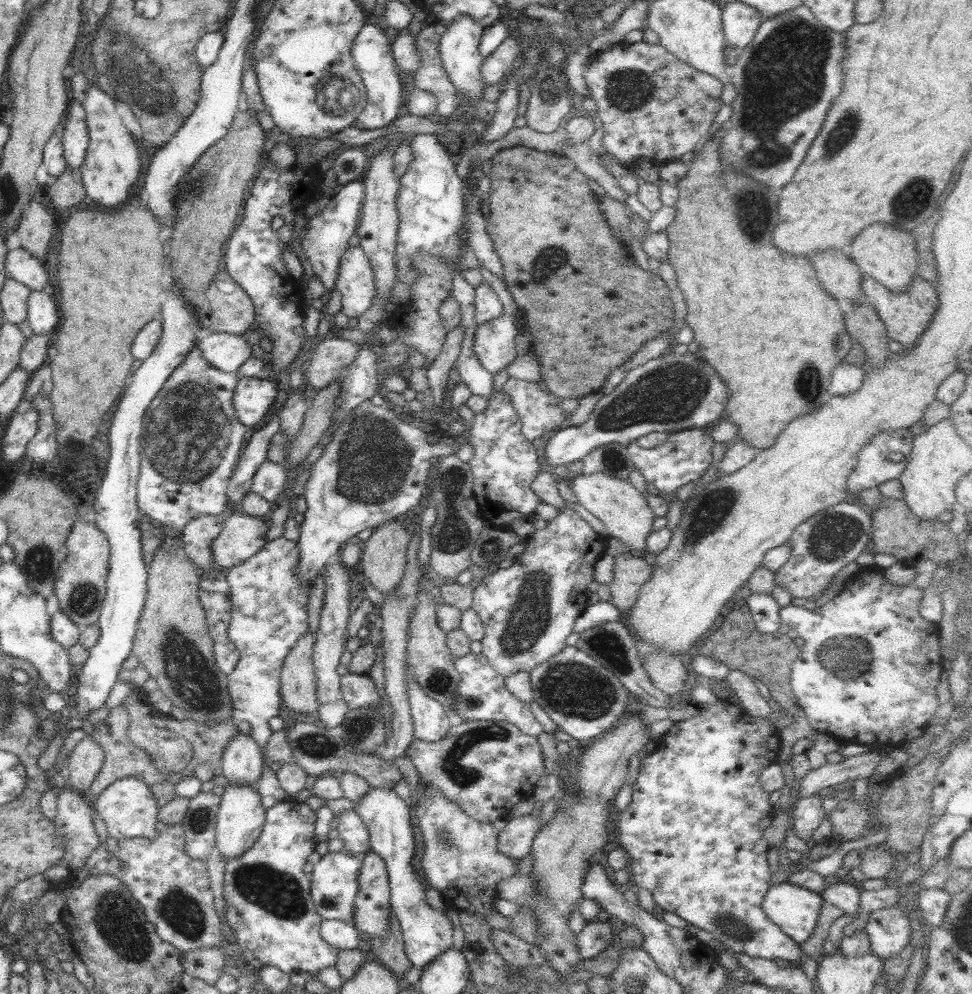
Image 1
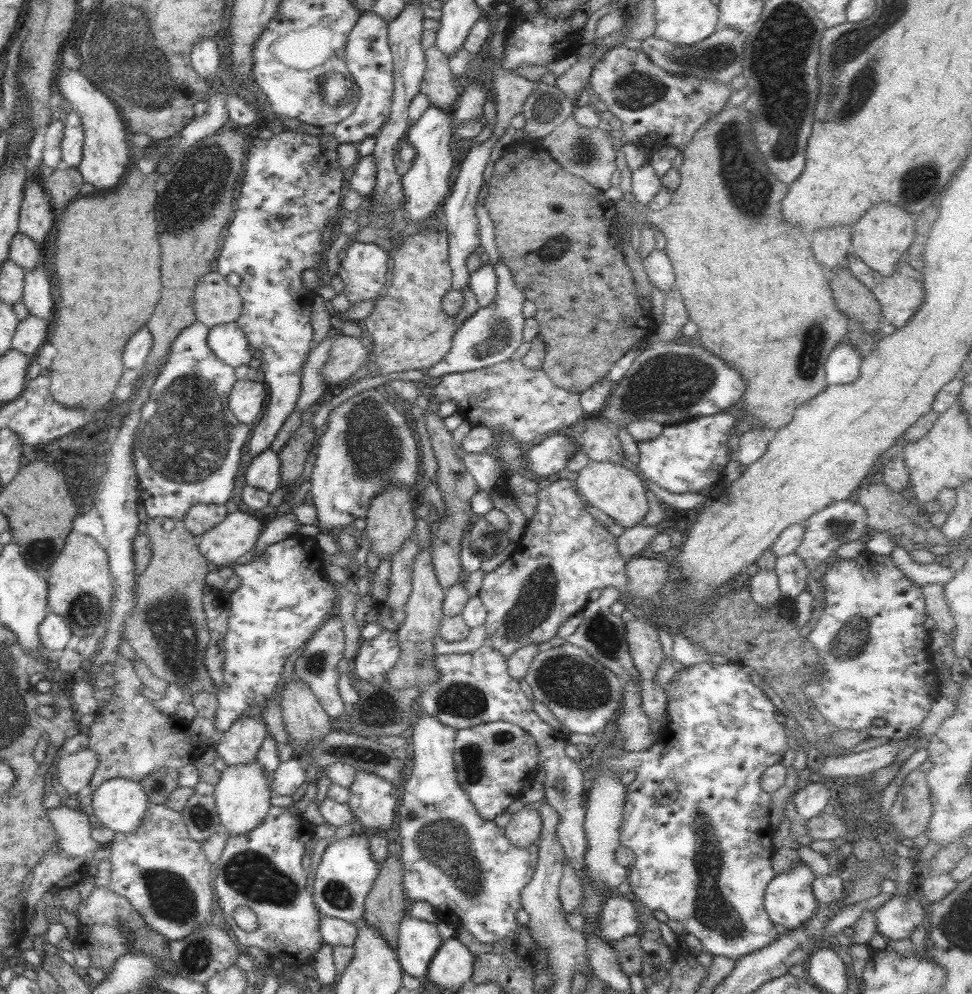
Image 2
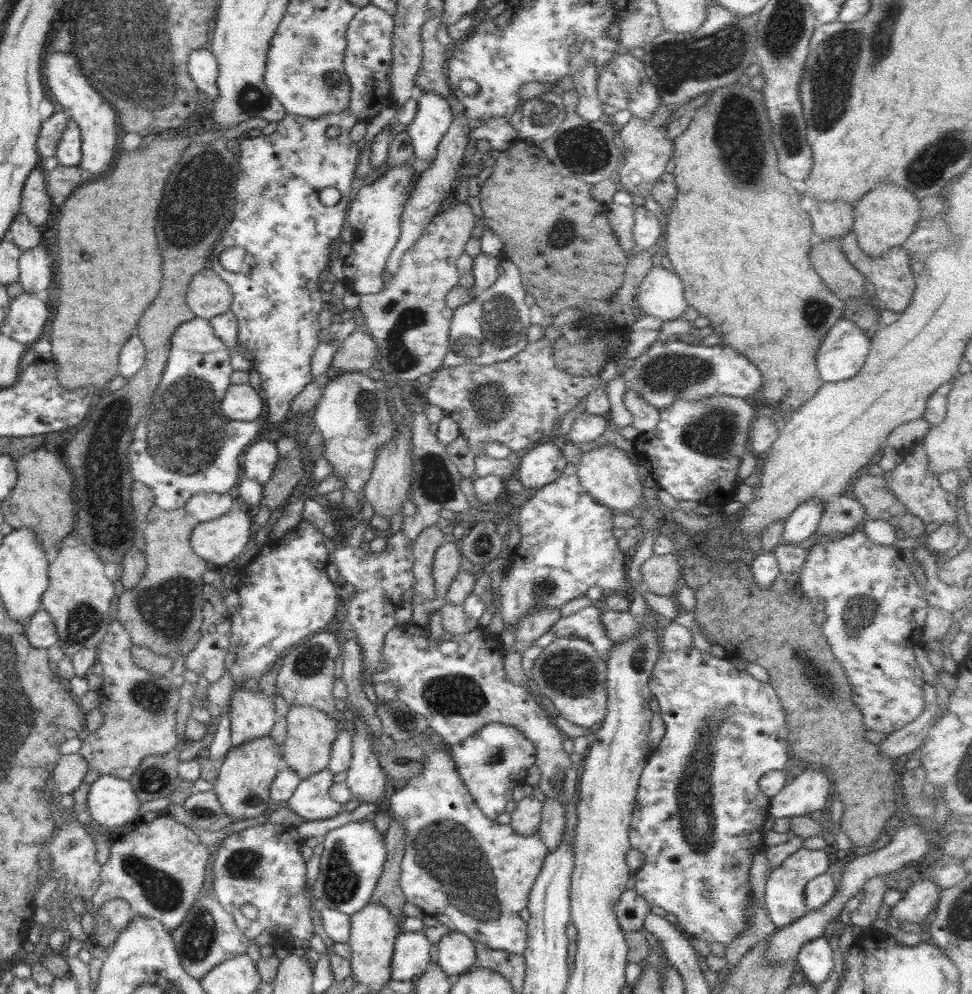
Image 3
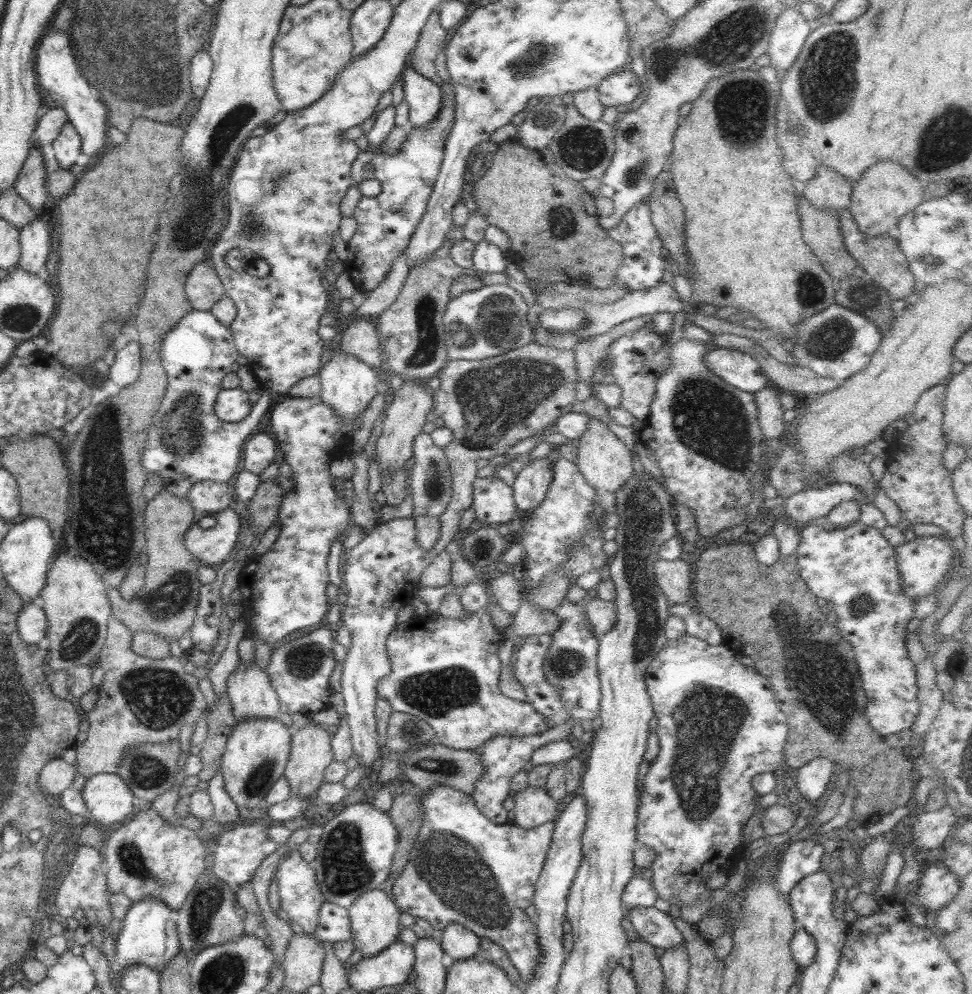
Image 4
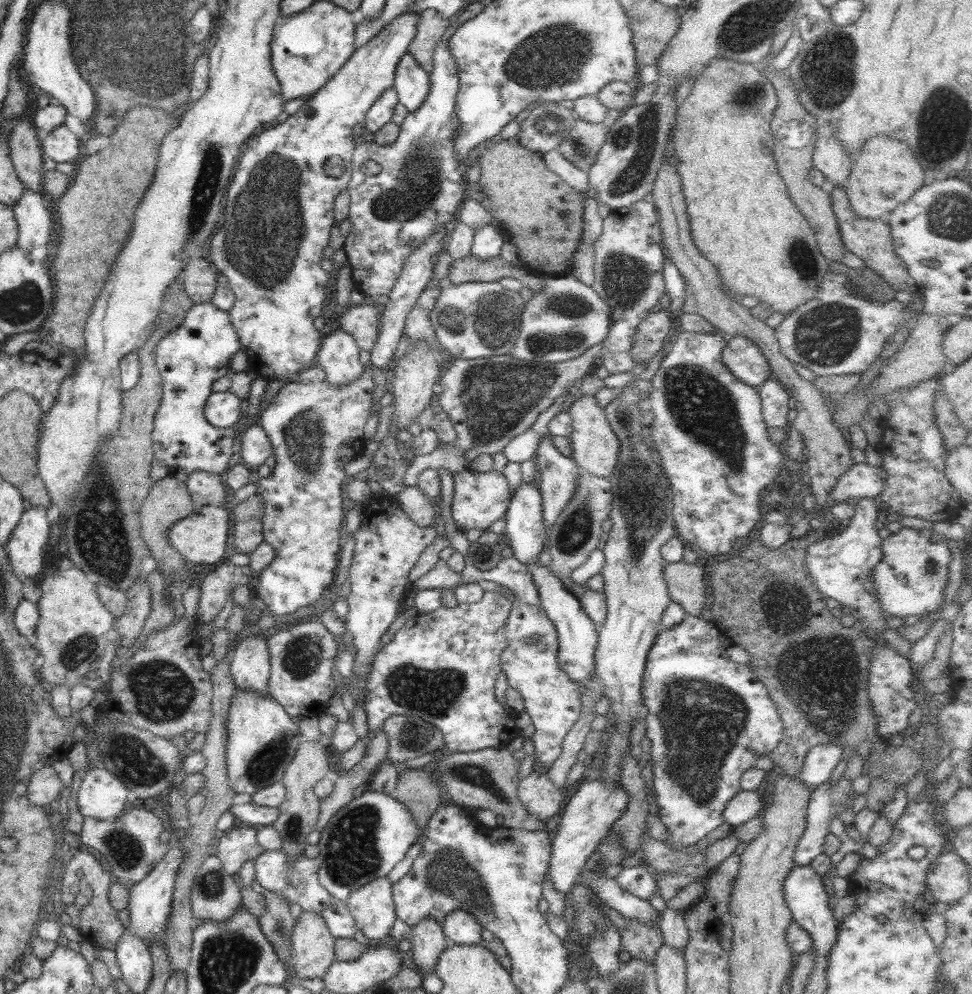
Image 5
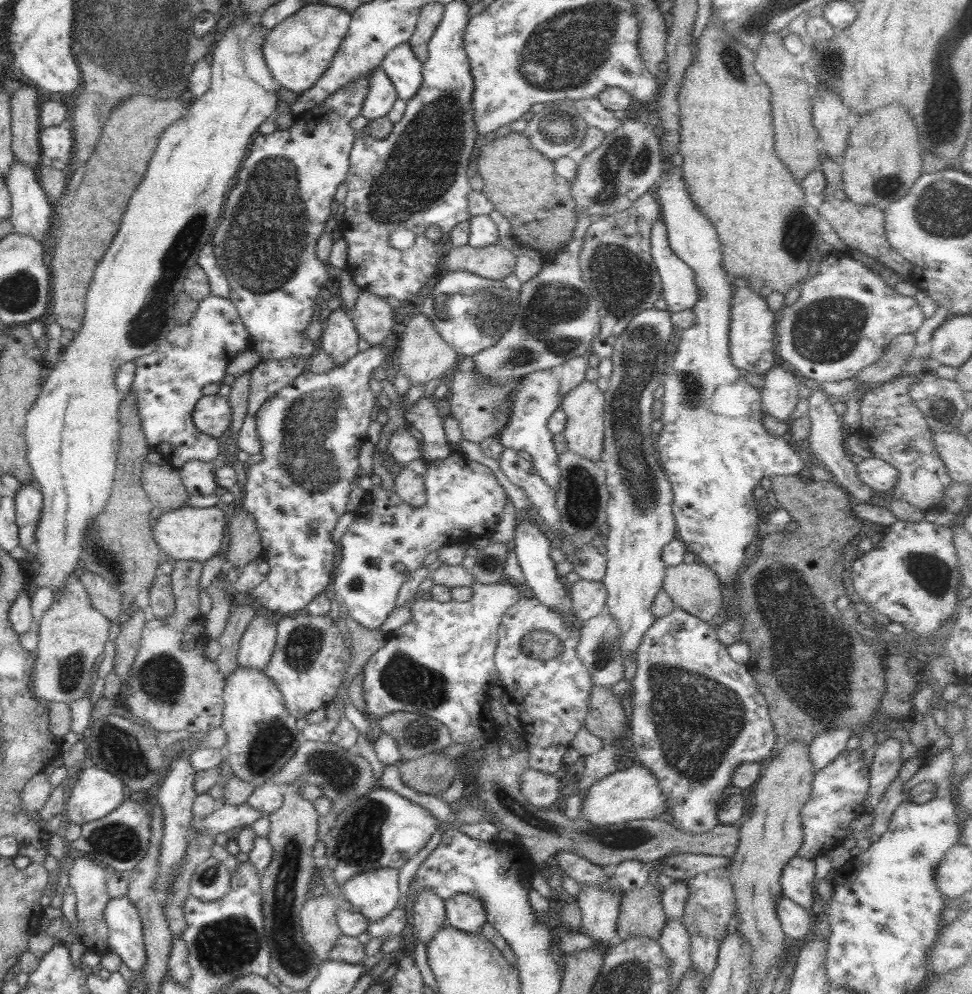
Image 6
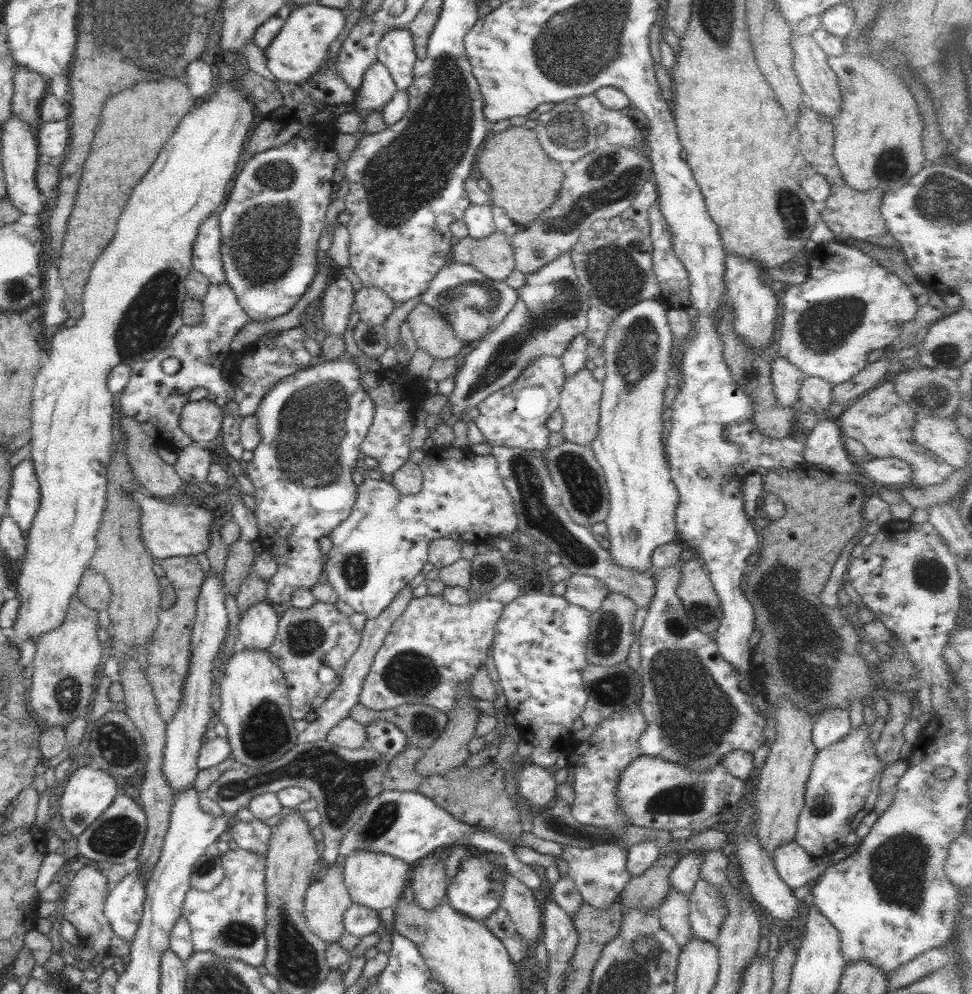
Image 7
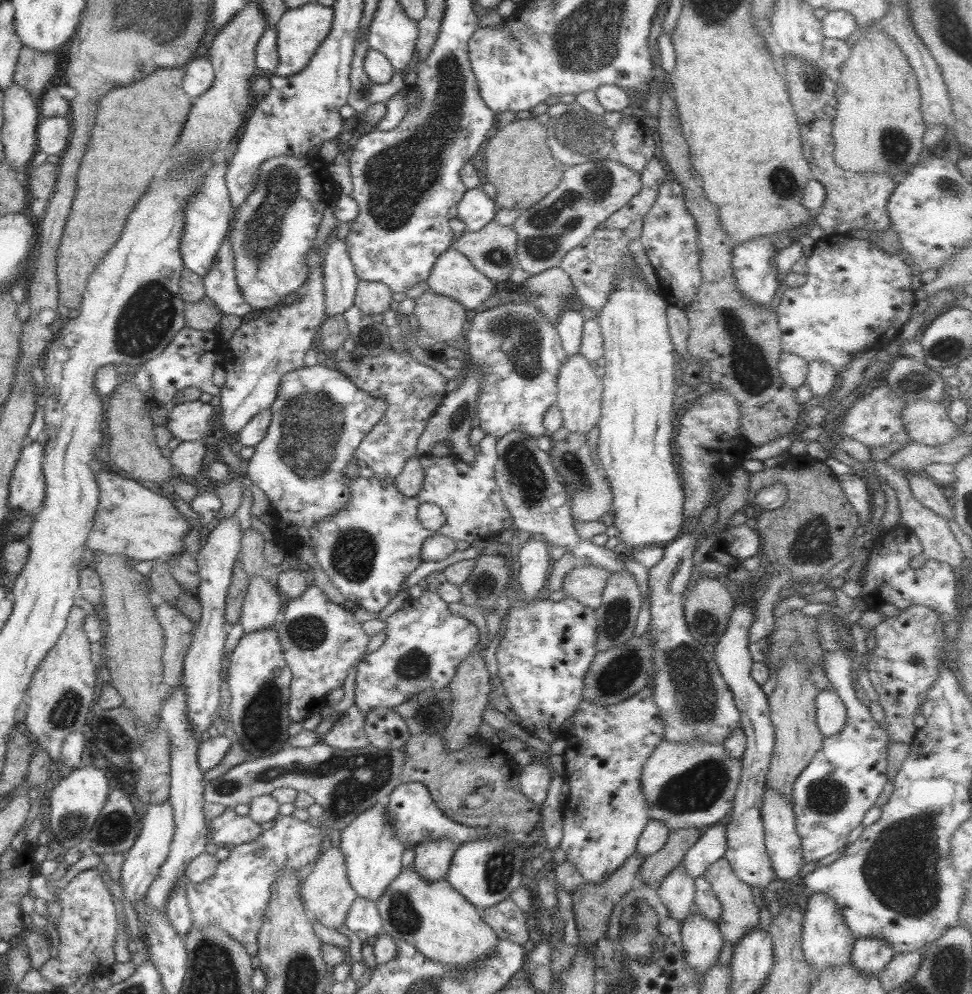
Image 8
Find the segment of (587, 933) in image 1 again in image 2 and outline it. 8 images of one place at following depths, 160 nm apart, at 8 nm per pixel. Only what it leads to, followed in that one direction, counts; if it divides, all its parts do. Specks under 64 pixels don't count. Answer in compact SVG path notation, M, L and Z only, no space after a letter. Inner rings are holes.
M610 897L601 912L599 926L595 933L605 941L612 942L626 936L635 936L639 932L639 905L626 897Z

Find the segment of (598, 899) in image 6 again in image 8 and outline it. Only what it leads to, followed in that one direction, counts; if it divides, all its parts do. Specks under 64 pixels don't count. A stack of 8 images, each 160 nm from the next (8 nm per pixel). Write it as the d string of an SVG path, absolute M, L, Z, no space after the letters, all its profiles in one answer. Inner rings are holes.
M646 685L639 694L618 704L595 705L583 700L575 713L568 718L565 729L568 746L563 752L564 778L570 785L563 799L563 837L560 848L566 852L567 860L580 871L588 884L600 884L608 880L625 860L637 852L637 840L647 822L649 804L641 789L640 775L644 763L660 742L664 741L664 723L659 708L653 699L653 687Z

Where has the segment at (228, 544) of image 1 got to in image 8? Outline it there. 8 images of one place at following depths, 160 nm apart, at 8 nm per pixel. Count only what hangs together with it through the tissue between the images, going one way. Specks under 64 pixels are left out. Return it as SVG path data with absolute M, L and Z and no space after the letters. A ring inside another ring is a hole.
M96 468L96 480L100 491L96 516L85 546L93 552L127 556L133 562L165 559L183 550L183 538L187 535L190 519L181 515L174 501L148 489L138 480L123 478L118 473Z

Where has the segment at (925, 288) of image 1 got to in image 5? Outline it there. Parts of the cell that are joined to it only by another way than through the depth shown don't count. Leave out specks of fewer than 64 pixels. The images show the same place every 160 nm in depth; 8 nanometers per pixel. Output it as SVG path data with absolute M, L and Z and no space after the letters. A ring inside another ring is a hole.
M833 188L830 193L832 210L838 221L840 236L847 251L864 261L867 268L878 273L894 290L906 290L916 293L919 288L908 272L906 264L895 254L890 225L885 220L870 220L857 215L850 204L843 188Z

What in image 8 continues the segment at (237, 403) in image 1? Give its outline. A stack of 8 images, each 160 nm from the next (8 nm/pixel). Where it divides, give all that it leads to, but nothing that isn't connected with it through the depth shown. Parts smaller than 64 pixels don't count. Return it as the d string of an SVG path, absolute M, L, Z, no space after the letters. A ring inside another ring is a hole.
M200 400L172 407L168 412L167 428L173 441L200 441L211 434L214 426L214 407Z

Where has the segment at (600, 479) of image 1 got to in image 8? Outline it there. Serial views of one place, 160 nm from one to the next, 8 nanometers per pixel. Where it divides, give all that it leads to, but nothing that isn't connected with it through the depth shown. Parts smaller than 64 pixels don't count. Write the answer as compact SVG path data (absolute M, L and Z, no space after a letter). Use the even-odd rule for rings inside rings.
M580 353L567 356L557 378L557 406L563 416L563 427L571 433L587 434L598 426L601 417L603 384L597 368Z

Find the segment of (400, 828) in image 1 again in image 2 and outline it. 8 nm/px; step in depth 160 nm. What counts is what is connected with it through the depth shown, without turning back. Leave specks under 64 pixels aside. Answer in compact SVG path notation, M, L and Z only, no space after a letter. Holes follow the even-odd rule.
M355 771L355 777L350 788L344 788L334 782L327 789L327 797L336 802L347 804L356 818L356 823L364 832L380 831L386 834L393 830L393 822L396 822L397 808L400 804L400 796L396 787L387 780L366 771ZM408 906L400 923L396 950L403 972L425 978L430 961L443 940L434 923L412 917Z

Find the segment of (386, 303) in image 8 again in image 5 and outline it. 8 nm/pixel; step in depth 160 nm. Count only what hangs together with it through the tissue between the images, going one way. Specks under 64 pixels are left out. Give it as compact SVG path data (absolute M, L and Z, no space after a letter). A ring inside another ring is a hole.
M366 299L343 309L340 326L354 337L360 349L370 352L379 335L381 308Z

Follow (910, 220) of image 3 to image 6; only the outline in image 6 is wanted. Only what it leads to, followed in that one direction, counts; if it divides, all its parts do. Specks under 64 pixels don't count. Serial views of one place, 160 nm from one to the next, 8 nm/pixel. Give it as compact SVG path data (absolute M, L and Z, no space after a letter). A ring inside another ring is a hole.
M888 104L858 118L839 164L848 200L861 205L876 205L883 211L890 203L906 196L923 174L918 146L916 126L904 106Z

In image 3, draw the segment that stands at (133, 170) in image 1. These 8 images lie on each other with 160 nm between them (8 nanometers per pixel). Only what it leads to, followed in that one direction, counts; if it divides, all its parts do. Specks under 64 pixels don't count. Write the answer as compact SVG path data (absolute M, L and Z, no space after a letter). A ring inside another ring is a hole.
M51 49L45 55L45 59L44 76L48 82L50 95L54 95L56 102L72 113L70 119L80 128L82 160L79 167L93 175L96 174L97 178L108 174L108 169L118 154L119 138L122 135L115 109L96 92L95 88L92 88L76 57Z

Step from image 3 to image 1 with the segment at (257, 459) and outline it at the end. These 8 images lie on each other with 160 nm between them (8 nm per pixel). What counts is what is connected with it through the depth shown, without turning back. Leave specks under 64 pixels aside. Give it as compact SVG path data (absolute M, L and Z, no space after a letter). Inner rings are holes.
M266 459L253 476L251 490L272 503L284 490L287 480L285 465Z

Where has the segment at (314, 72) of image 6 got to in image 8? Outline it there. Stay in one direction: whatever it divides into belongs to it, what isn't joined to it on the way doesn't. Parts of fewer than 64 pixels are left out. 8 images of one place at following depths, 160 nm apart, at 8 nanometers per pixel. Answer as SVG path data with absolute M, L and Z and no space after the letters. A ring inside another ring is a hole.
M318 2L303 4L298 8L290 8L284 11L282 18L275 24L279 61L274 74L281 77L292 76L306 68L308 61L330 32L333 12L332 7L324 6Z

